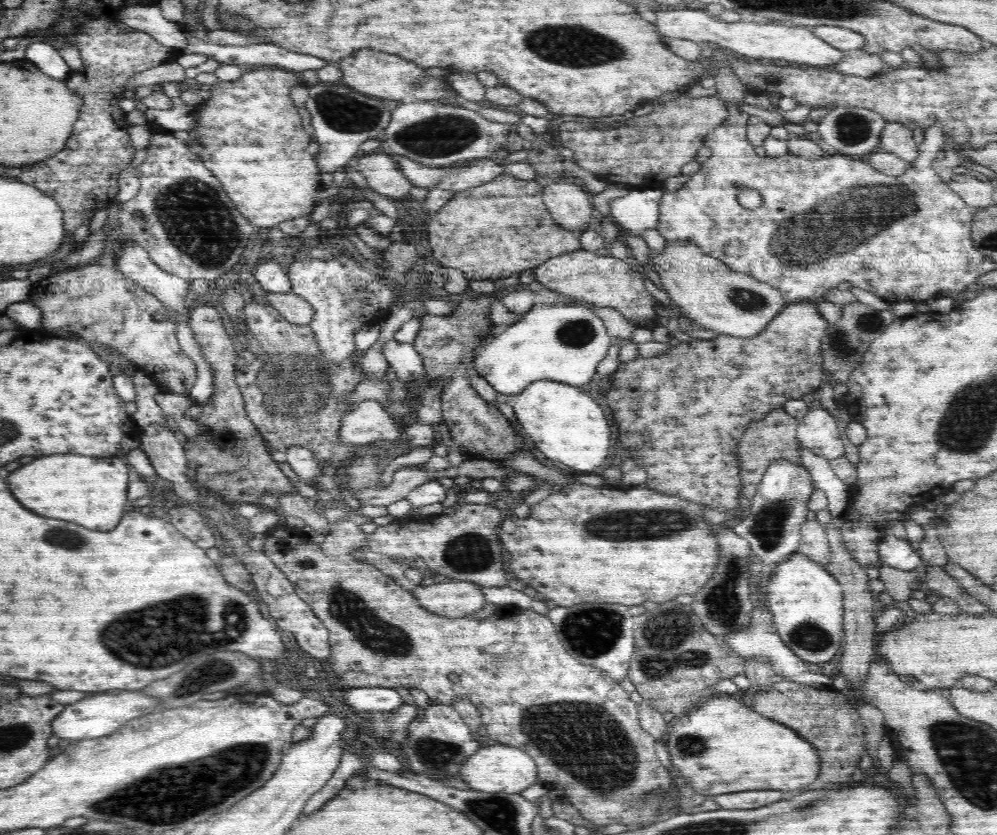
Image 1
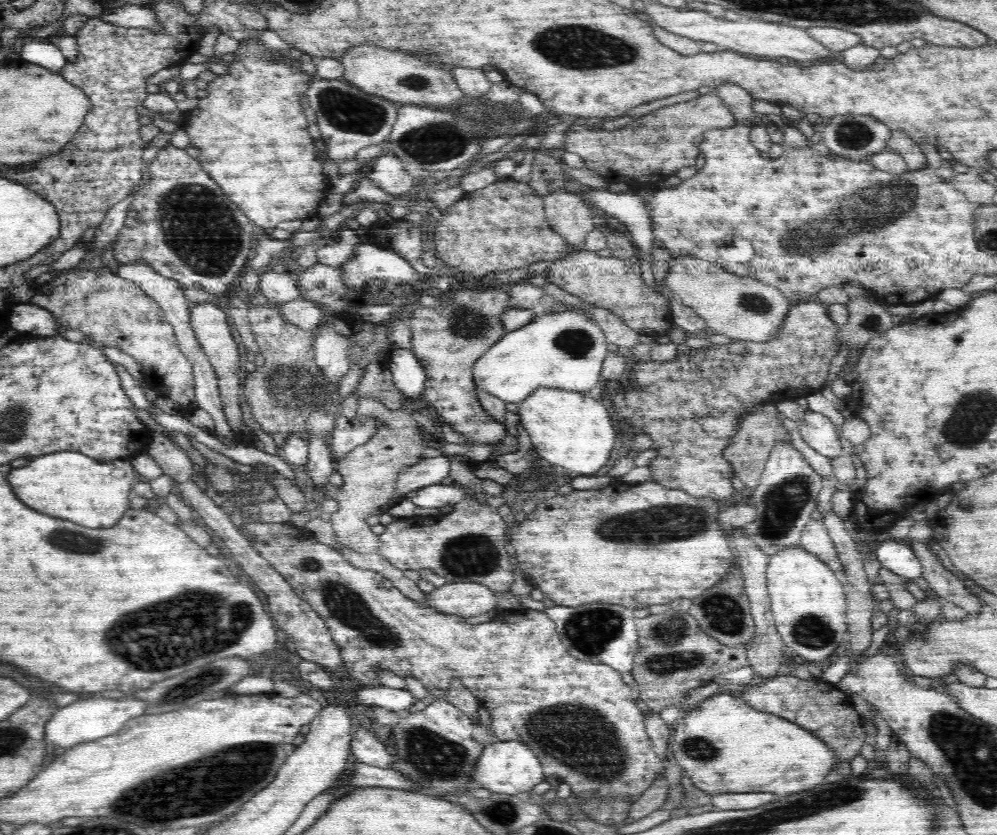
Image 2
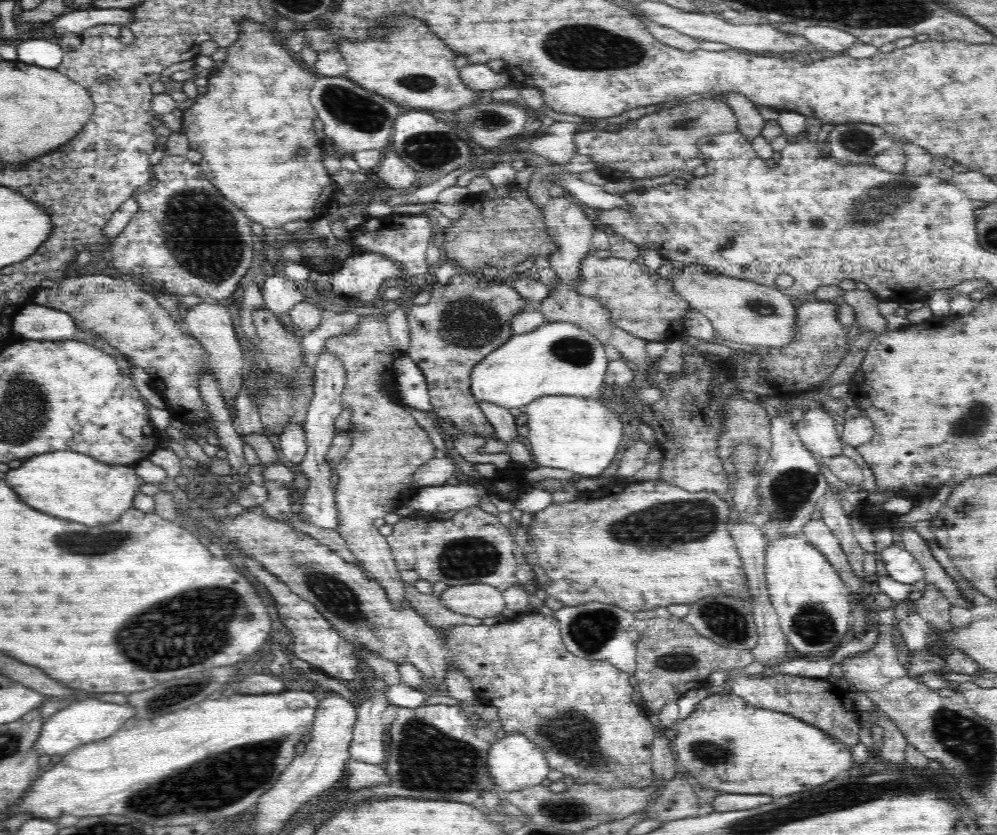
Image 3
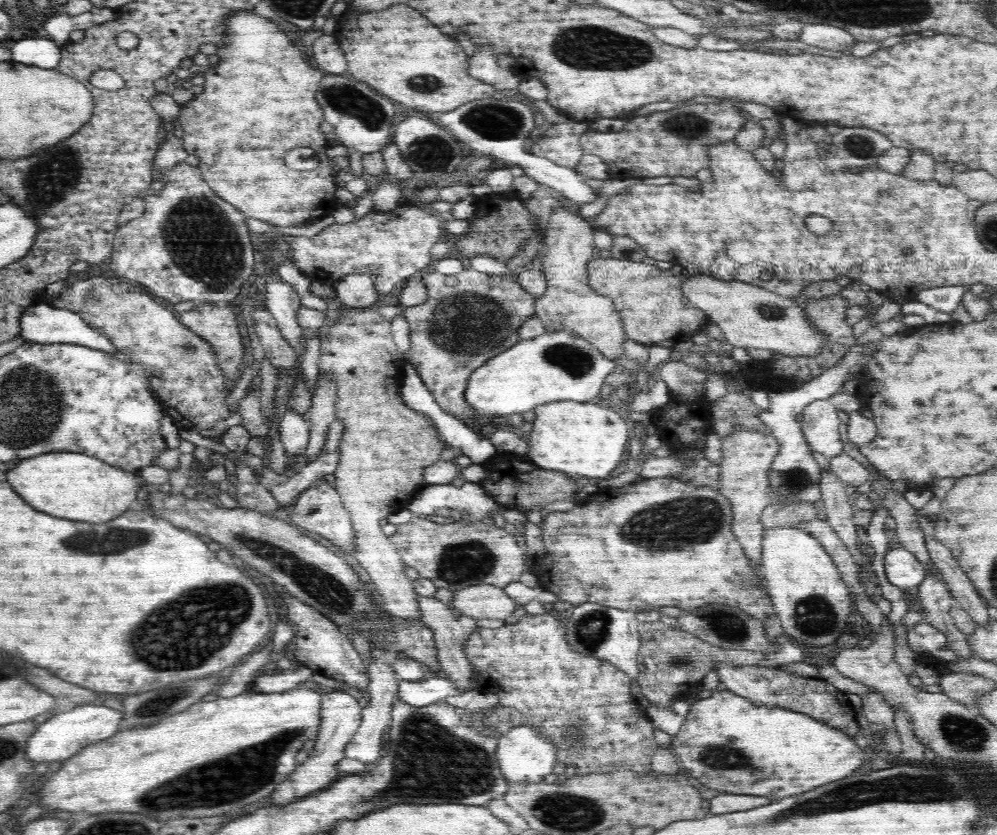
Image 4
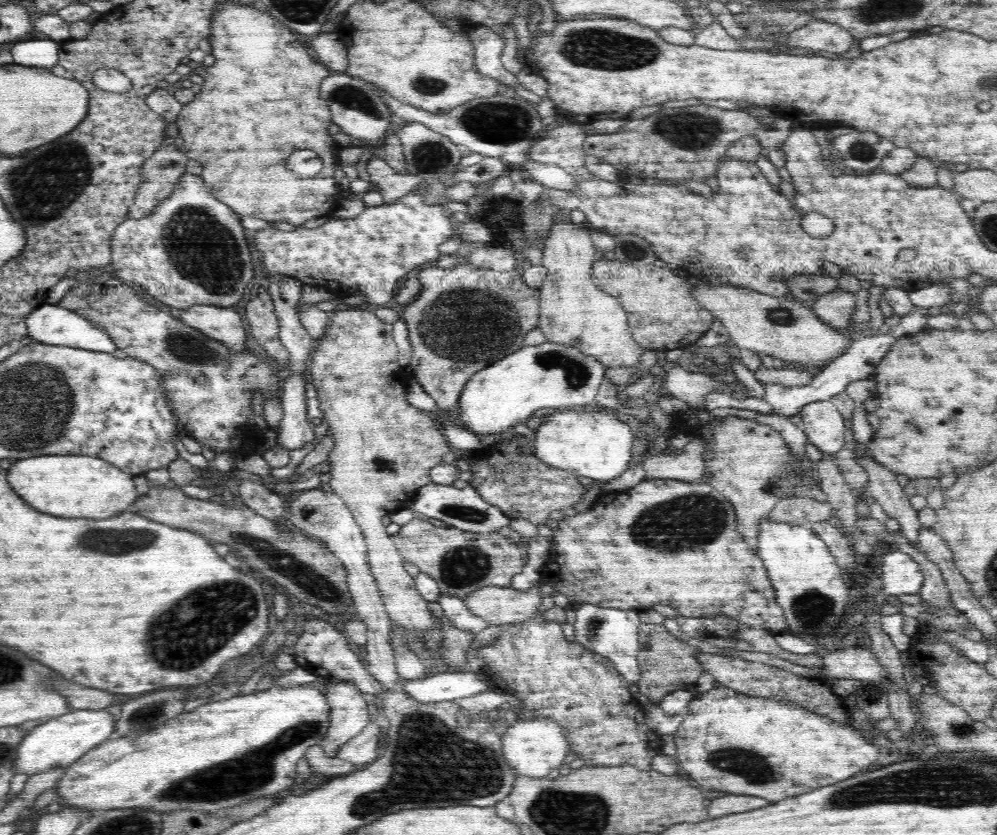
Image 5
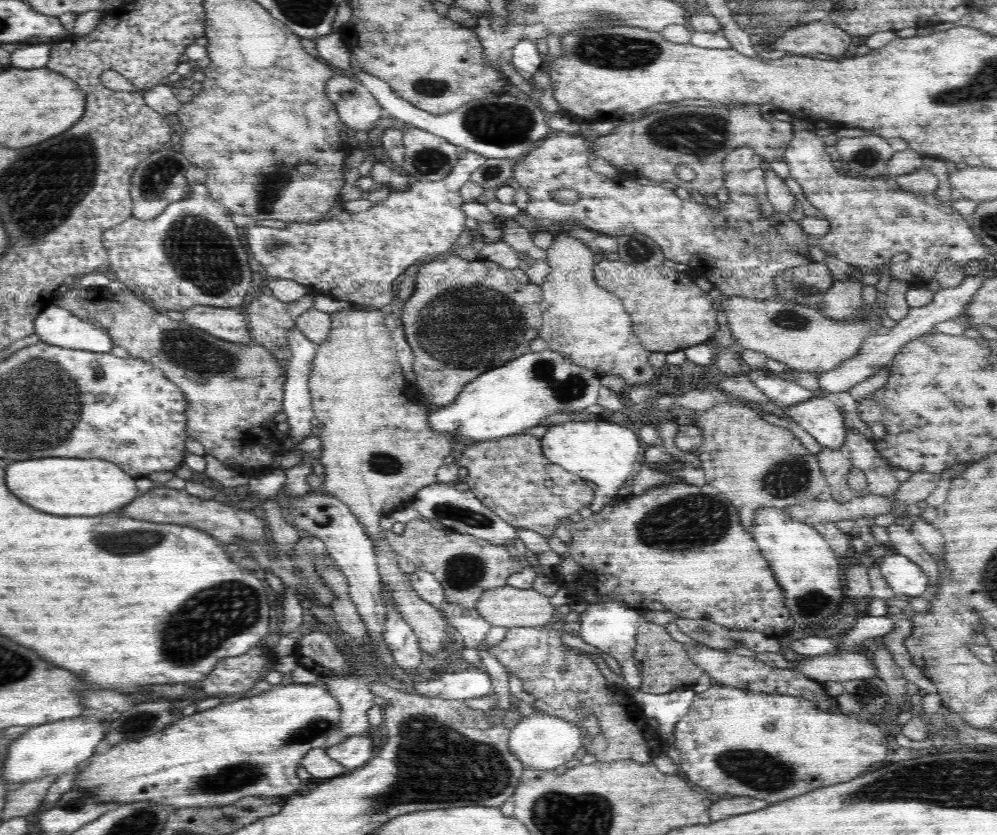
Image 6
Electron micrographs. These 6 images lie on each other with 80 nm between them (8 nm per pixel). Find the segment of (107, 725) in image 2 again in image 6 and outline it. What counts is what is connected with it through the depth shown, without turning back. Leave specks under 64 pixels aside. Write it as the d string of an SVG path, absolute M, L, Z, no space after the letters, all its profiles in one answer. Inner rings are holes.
M90 712L76 719L30 727L26 734L10 741L12 744L8 748L1 778L6 783L23 785L30 780L40 780L46 776L61 776L77 770L90 759L94 754L94 748L106 736L106 727L103 725L106 719L108 717Z

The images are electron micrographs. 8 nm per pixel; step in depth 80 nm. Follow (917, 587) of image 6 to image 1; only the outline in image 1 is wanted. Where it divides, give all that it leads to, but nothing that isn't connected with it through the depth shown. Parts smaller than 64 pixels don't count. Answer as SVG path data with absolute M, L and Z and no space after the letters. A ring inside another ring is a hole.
M882 534L878 545L880 565L888 565L904 572L916 570L922 564L921 552L914 550L904 535Z

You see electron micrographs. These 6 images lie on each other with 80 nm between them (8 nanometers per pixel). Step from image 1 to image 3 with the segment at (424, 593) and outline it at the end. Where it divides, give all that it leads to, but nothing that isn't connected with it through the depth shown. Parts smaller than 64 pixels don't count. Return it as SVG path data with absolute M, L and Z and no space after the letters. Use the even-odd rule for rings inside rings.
M484 583L448 586L438 599L444 607L458 614L483 620L493 619L506 608L502 593L494 586Z

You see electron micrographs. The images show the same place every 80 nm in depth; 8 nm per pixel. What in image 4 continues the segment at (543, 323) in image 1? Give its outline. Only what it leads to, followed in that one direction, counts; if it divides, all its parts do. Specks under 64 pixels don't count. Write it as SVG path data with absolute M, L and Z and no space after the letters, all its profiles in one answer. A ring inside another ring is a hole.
M570 330L558 332L544 332L542 336L520 340L506 352L500 352L480 366L469 378L464 398L467 404L478 414L479 421L491 421L494 416L510 416L522 414L548 402L573 400L574 402L588 402L596 400L601 392L605 378L616 368L617 364L606 359L599 350L596 350L587 340Z

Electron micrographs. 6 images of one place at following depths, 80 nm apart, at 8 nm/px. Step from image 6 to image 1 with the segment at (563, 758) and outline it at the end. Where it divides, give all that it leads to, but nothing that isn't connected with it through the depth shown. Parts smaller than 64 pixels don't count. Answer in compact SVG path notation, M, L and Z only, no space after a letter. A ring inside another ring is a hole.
M498 743L497 745L483 744L472 756L466 758L461 769L460 779L469 784L470 788L482 792L520 793L532 784L538 783L538 768L528 752L514 746Z

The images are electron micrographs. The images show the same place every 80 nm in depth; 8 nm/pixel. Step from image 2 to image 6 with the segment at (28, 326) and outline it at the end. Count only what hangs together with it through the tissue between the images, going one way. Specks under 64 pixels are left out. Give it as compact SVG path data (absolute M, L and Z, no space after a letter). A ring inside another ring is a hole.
M53 301L36 316L34 329L42 341L62 348L110 353L113 347L108 332L95 327L88 319L78 318Z

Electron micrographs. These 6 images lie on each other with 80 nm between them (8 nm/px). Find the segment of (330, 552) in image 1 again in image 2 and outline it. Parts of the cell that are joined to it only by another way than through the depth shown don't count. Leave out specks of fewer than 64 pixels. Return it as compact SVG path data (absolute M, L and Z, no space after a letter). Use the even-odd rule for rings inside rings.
M360 397L357 400L357 417L375 418L383 425L364 444L354 447L343 459L335 461L335 470L342 475L343 484L335 499L338 510L330 516L330 521L340 545L360 554L378 554L382 544L380 535L372 532L370 524L364 520L374 512L388 511L397 503L394 486L398 474L425 459L422 452L428 448L429 437L418 427L410 413L388 409L376 398Z

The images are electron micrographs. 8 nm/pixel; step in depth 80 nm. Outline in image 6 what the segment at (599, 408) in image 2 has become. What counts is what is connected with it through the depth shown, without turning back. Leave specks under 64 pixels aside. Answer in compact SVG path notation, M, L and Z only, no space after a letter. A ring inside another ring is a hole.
M602 418L552 425L540 441L542 453L550 462L581 476L586 481L591 480L598 484L590 507L596 514L612 502L620 486L628 480L632 466L640 460L638 438L639 434L635 427L621 426Z

